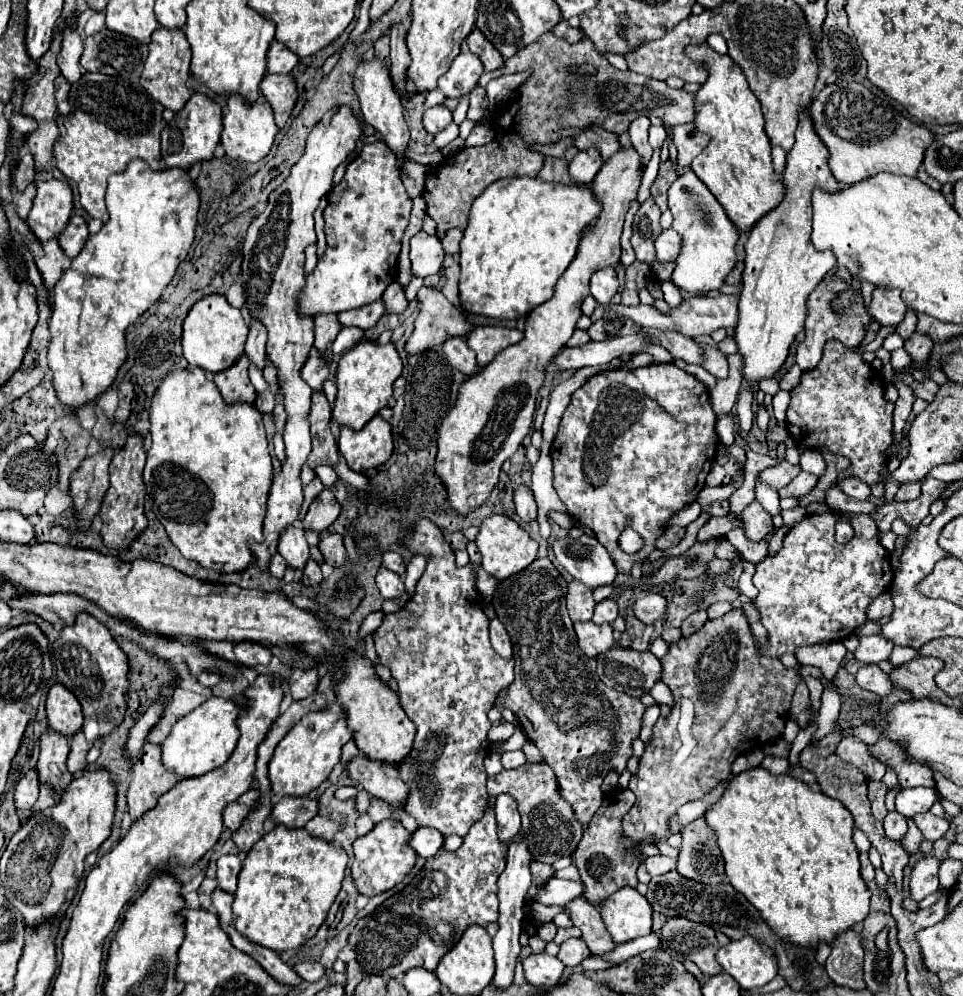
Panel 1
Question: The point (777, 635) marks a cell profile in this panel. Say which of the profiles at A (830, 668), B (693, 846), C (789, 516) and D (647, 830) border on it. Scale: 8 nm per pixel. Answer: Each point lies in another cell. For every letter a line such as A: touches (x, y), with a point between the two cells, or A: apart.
A: touches (816, 645)
B: apart
C: touches (798, 521)
D: touches (761, 653)

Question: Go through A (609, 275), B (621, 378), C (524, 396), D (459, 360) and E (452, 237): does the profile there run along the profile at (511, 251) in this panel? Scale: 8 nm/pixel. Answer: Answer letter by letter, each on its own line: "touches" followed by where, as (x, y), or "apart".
A: apart
B: apart
C: touches (574, 254)
D: apart
E: touches (460, 242)

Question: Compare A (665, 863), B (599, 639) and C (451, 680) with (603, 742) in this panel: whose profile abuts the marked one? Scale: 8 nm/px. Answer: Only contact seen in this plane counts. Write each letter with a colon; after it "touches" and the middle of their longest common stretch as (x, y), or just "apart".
A: apart
B: touches (578, 644)
C: touches (513, 673)

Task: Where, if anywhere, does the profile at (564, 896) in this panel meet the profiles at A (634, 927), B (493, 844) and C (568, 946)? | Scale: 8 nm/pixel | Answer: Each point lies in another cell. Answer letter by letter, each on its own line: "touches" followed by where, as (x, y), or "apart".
A: apart
B: apart
C: apart

